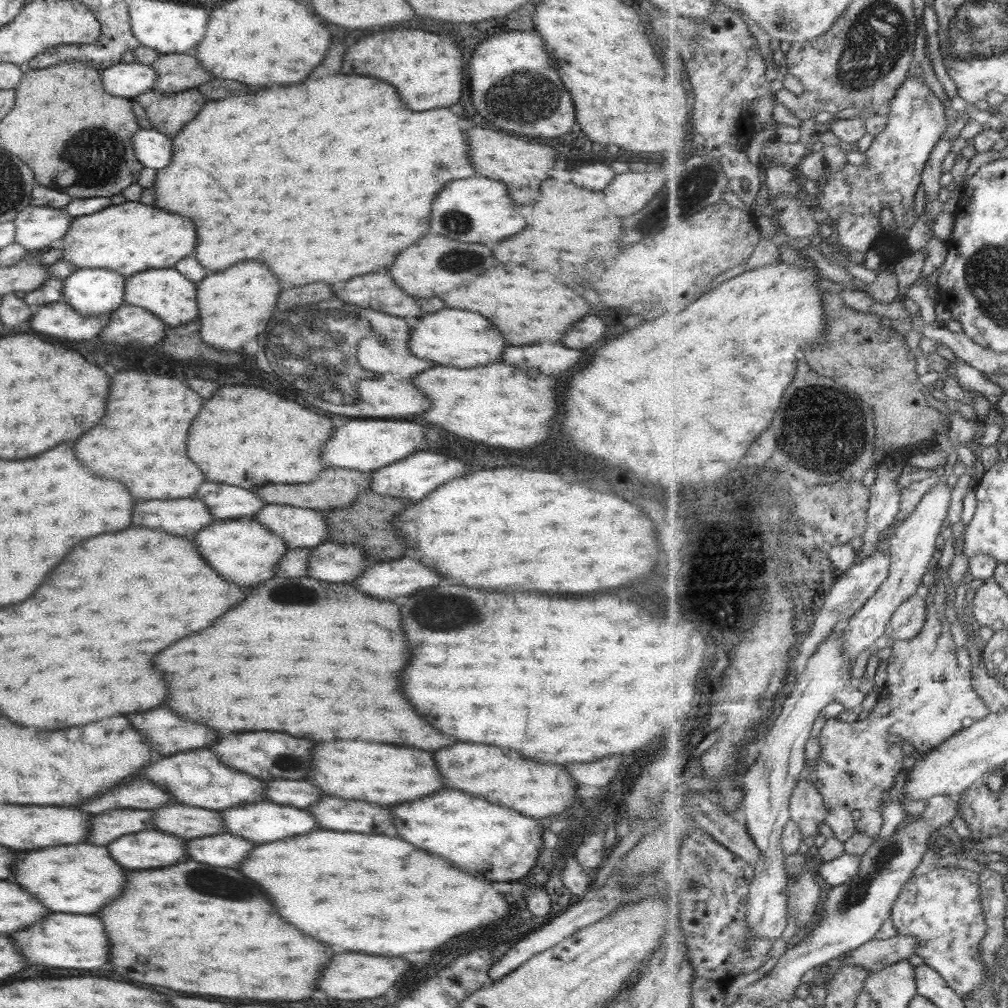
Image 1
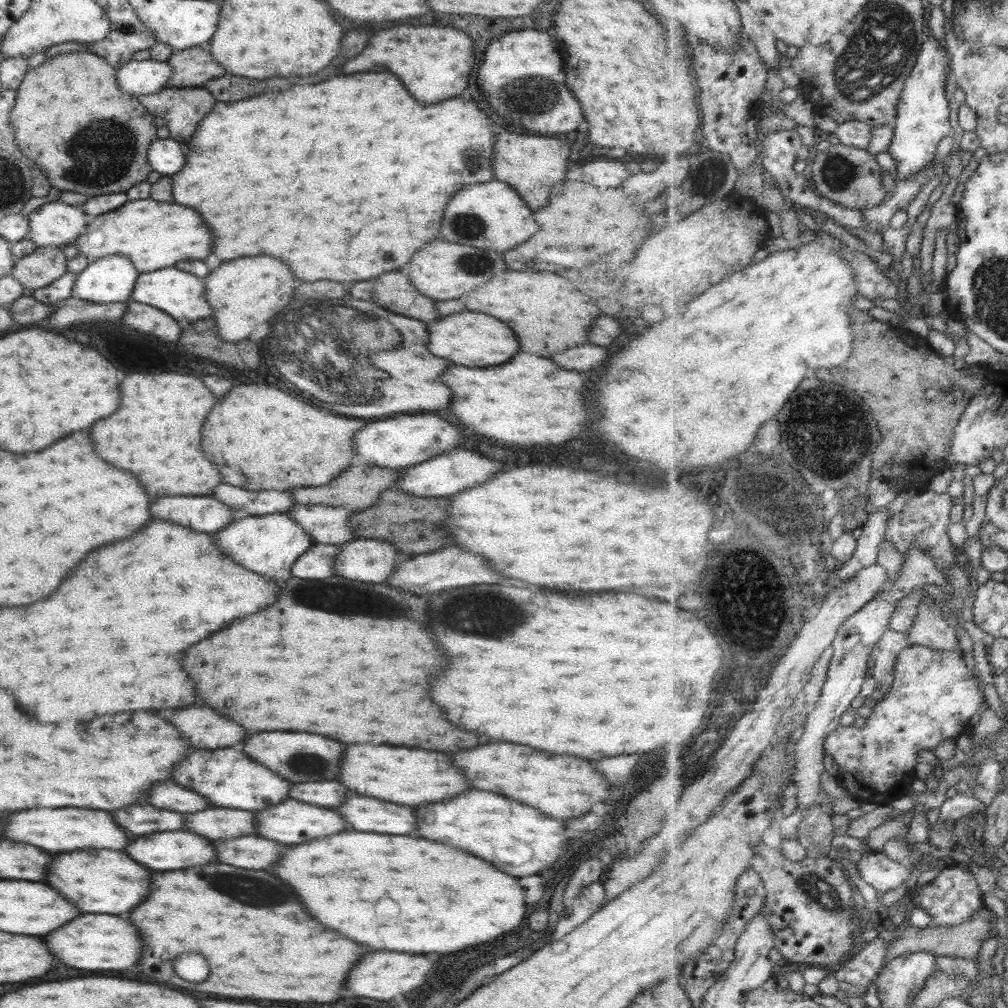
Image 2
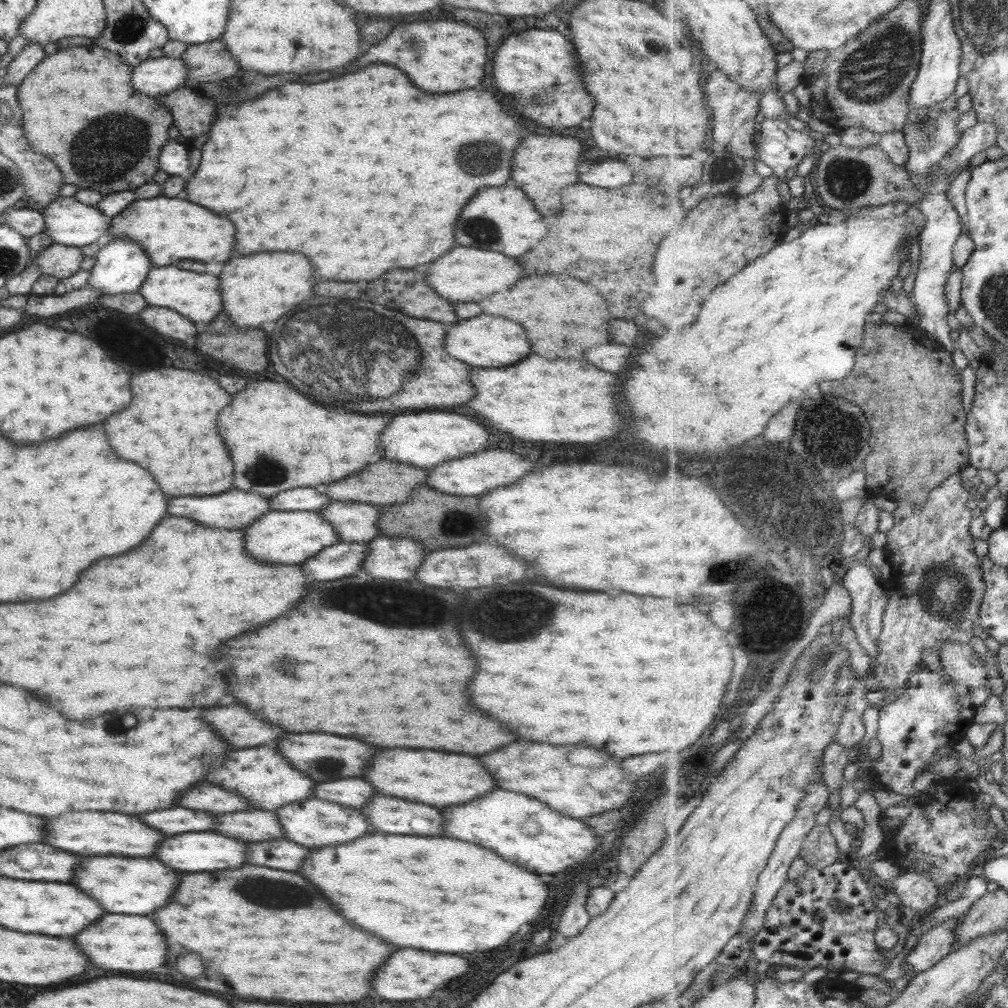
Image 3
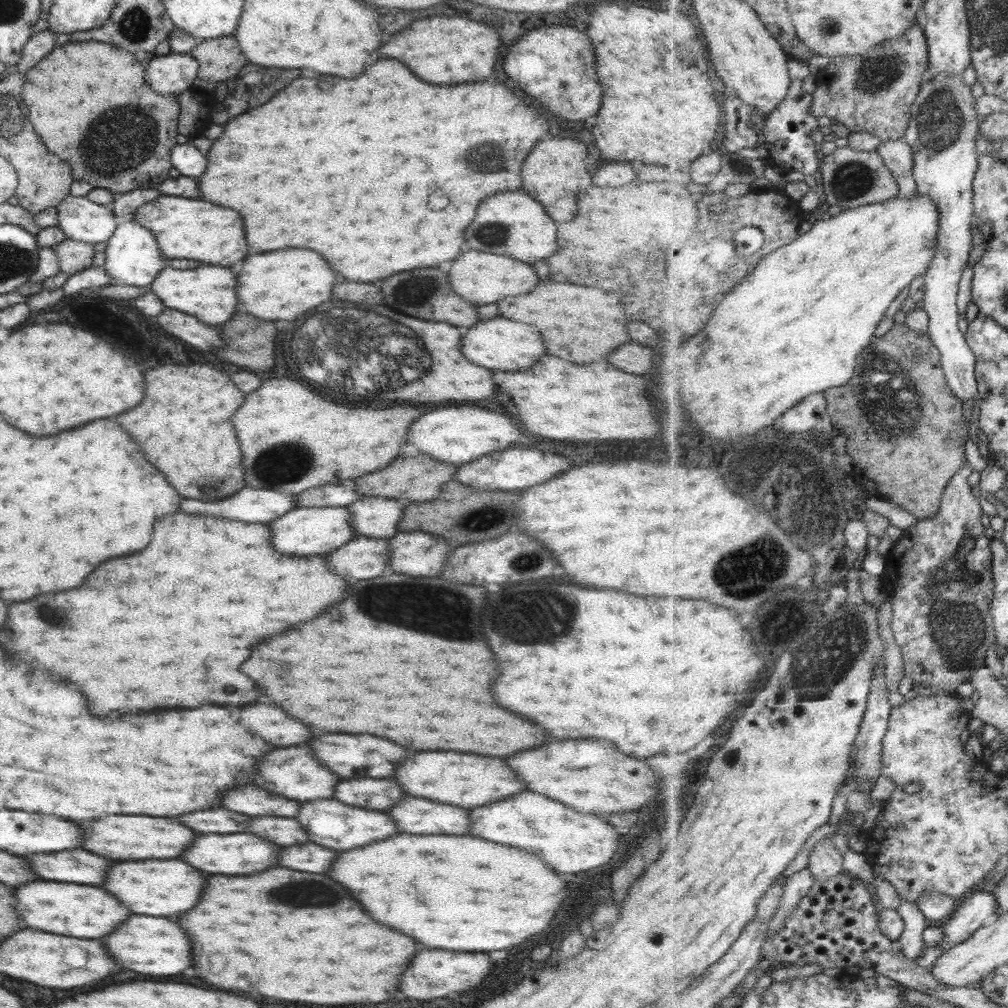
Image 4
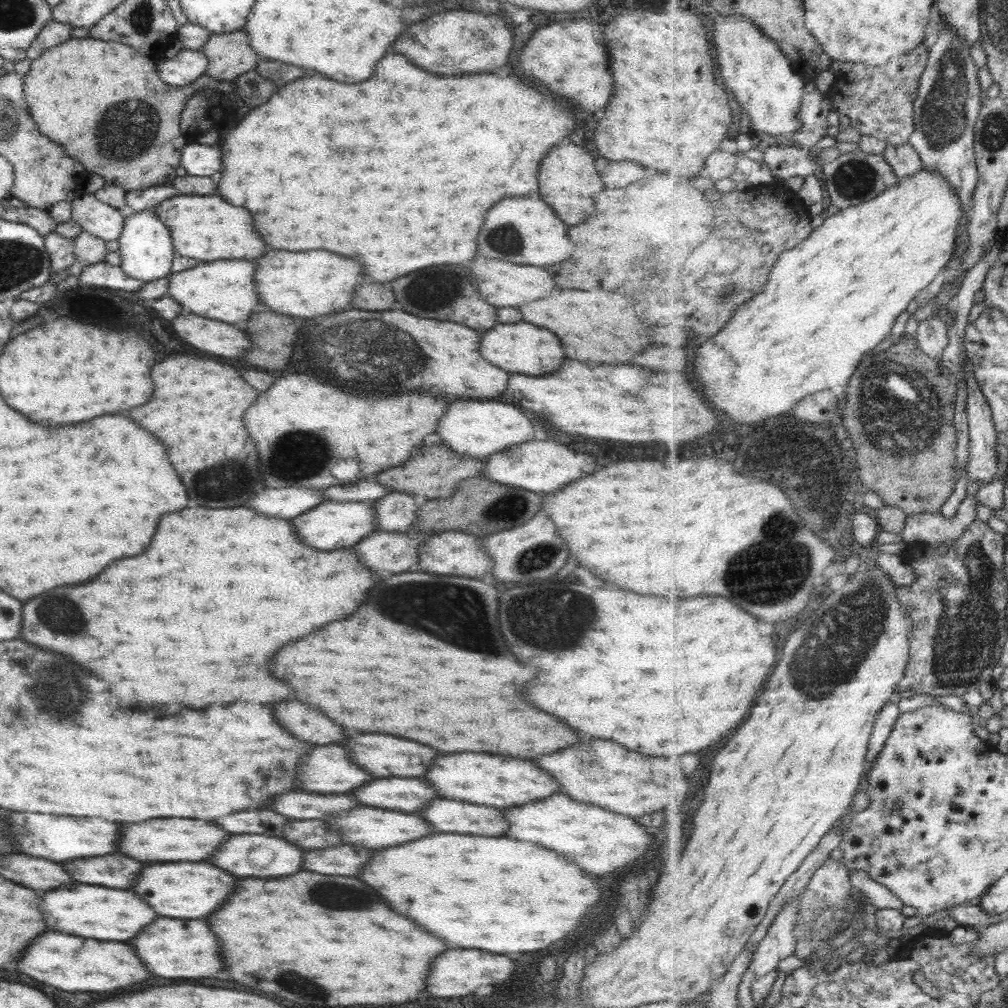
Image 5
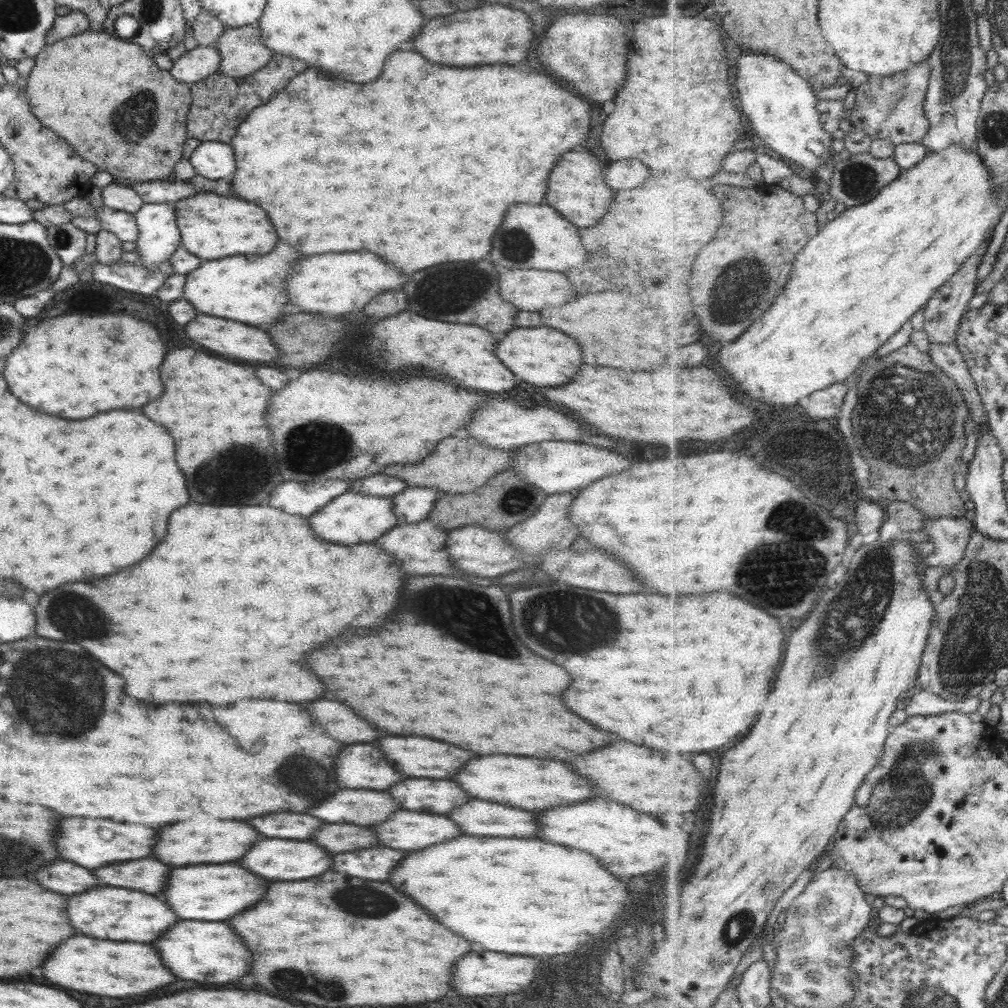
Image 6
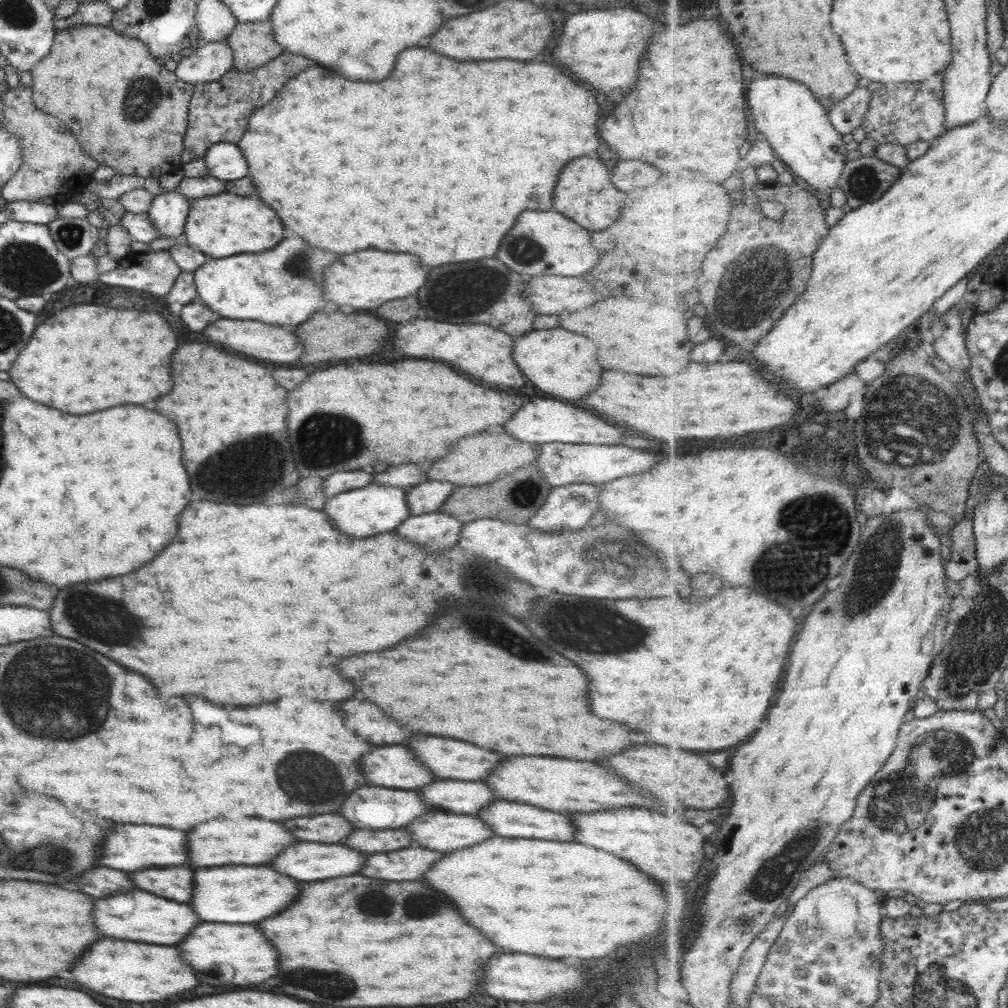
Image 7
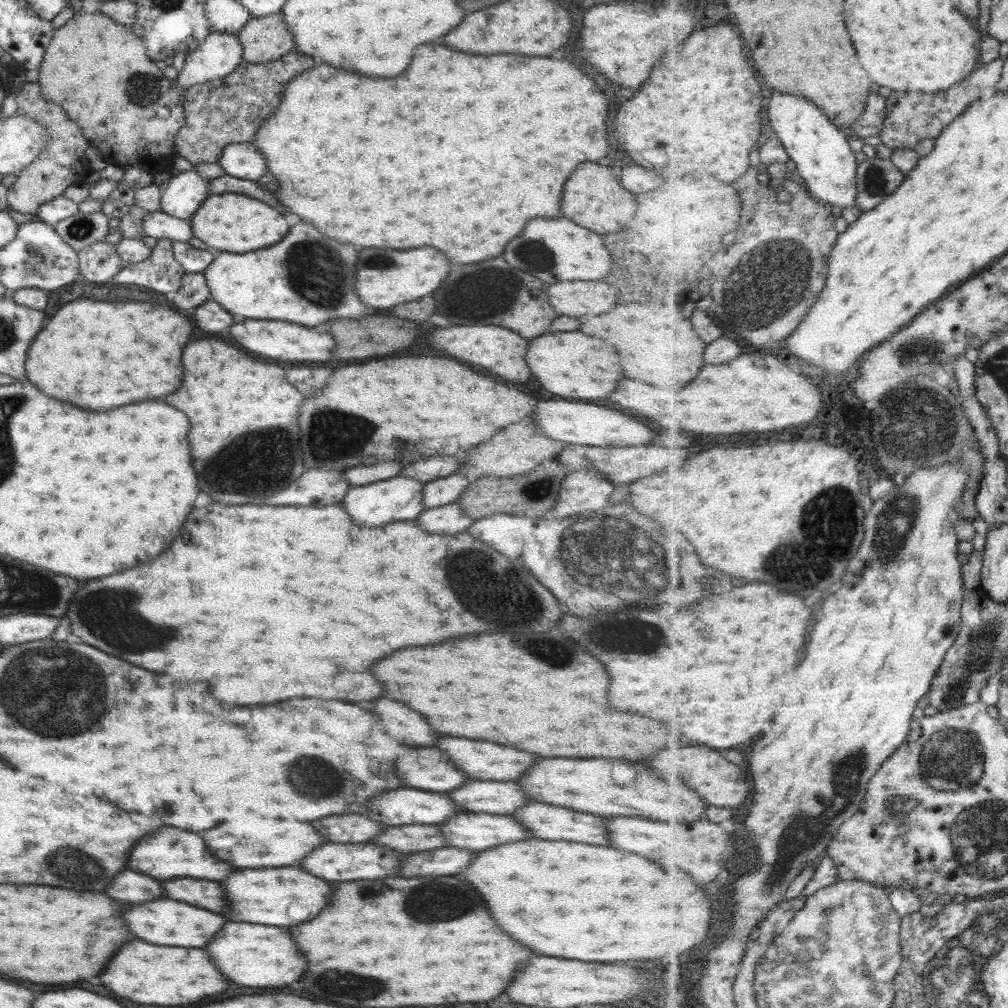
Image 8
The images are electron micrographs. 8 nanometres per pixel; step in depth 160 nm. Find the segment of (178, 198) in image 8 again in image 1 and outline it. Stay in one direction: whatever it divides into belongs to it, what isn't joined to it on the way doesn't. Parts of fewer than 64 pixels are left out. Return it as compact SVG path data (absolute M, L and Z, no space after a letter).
M81 268L62 280L61 300L81 316L105 314L122 304L124 277L106 268Z

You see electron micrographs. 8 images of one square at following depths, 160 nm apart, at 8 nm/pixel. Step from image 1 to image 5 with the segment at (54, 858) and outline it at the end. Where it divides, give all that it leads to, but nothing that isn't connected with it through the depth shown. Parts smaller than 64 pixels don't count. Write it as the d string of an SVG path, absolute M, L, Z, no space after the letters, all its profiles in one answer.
M171 862L171 864L149 864L139 870L135 884L131 888L143 902L155 910L157 916L195 920L207 916L211 910L221 906L221 902L233 890L233 876L207 862Z

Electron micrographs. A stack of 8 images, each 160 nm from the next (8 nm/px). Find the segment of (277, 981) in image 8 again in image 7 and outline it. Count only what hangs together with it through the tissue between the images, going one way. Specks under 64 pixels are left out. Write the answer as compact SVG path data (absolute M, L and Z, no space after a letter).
M199 922L179 944L175 944L177 950L181 952L181 958L191 966L193 974L199 974L201 970L201 980L203 984L217 986L217 984L233 984L233 986L245 986L245 984L257 984L263 982L265 978L271 978L277 974L277 956L271 944L261 936L259 930L247 924L215 924L215 922Z

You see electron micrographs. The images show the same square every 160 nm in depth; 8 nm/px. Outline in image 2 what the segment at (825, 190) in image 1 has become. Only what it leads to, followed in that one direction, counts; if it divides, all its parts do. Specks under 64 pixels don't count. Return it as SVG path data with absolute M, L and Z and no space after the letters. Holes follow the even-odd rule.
M931 37L923 43L923 51L919 56L910 77L906 80L902 98L898 104L898 117L893 122L893 142L888 153L896 164L896 181L908 180L922 172L927 164L935 158L937 146L945 136L953 134L951 128L951 108L947 100L947 70L952 72L953 59L946 45L941 47L935 38ZM944 49L944 51L943 51Z

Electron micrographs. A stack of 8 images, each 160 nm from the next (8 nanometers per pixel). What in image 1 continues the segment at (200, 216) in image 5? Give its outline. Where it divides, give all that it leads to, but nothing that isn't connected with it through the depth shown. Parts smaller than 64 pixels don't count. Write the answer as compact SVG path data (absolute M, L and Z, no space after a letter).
M126 201L87 216L72 217L61 242L60 260L70 262L75 268L106 268L128 277L147 269L173 268L177 260L193 250L195 230L185 218Z

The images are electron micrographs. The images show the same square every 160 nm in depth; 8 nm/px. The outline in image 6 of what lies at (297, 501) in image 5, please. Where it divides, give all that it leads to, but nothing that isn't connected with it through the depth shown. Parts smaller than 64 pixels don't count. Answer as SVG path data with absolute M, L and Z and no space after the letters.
M335 478L317 482L283 482L269 494L271 508L283 508L287 514L308 517L325 506L332 498L348 490L349 481Z

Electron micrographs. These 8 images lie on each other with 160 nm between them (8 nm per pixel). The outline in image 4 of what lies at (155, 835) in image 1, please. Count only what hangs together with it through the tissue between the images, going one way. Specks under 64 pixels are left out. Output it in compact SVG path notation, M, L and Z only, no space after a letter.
M205 834L193 838L185 854L181 854L181 860L187 862L189 866L195 866L201 872L239 876L277 866L277 852L279 848L275 844L269 844L267 840L261 840L253 834Z

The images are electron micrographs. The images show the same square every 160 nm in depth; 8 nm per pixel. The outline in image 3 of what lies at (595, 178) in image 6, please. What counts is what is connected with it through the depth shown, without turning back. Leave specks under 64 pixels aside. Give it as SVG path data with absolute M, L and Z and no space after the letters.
M525 136L517 142L511 158L510 178L527 194L527 198L533 202L535 210L541 216L551 216L553 210L555 214L561 210L559 190L577 180L575 166L579 152L579 142L575 138L563 136Z

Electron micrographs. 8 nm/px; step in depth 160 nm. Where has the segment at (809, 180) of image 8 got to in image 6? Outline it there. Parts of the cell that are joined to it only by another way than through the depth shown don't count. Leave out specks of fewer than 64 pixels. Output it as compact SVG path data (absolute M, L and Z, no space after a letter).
M741 52L741 56L737 58L737 86L740 102L751 127L765 142L769 151L784 160L792 160L810 170L810 173L816 172L831 156L834 164L841 161L839 155L833 154L831 150L833 136L822 125L814 87L811 88L811 84L801 78L791 65L781 62L775 56Z

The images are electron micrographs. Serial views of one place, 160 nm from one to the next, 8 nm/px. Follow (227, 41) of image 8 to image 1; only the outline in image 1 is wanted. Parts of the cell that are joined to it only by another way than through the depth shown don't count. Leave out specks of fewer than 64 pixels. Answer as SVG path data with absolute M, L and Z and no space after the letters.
M113 64L100 71L103 90L111 96L133 99L138 94L151 90L155 71L148 65Z

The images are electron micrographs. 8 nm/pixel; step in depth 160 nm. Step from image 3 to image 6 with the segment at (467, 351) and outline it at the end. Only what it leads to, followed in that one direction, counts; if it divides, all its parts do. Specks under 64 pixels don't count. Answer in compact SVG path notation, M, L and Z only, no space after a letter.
M547 326L509 330L497 342L494 355L495 358L499 358L499 362L503 362L507 370L511 370L523 382L539 388L551 388L569 382L581 364L581 354L577 344L569 336Z

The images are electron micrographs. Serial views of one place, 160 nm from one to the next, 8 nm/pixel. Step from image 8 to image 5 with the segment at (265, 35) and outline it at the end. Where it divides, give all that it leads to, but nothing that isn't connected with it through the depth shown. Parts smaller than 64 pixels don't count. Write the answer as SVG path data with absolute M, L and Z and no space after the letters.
M243 30L213 34L199 50L208 64L206 75L221 81L231 81L257 66L257 55L251 50Z

